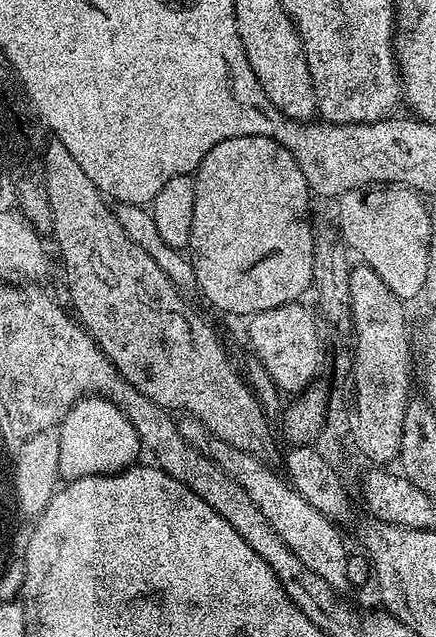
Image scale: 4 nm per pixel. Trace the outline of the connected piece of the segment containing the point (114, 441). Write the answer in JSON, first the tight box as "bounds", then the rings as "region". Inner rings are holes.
{"bounds":[57,395,139,475],"region":[[[84,395],[71,406],[69,413],[57,428],[59,436],[59,453],[73,455],[73,465],[59,463],[59,469],[85,469],[91,475],[114,475],[136,462],[135,447],[139,434],[137,429],[125,417],[125,413],[111,399],[102,395]],[[79,457],[83,457],[79,461]]]}

